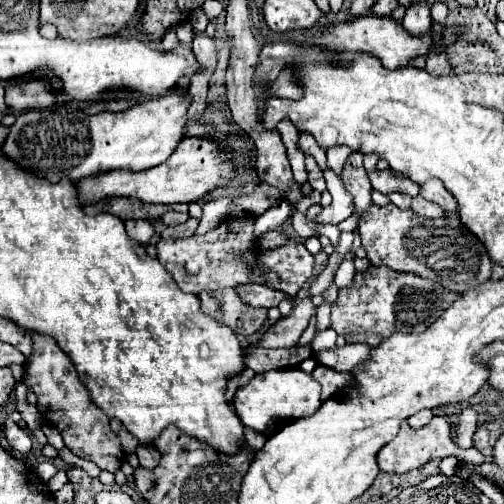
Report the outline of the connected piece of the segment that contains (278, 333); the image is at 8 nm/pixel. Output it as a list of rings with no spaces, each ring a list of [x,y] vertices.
[[[306,296],[306,298],[294,300],[294,312],[290,316],[280,318],[274,326],[270,326],[258,344],[264,348],[292,348],[292,346],[296,346],[298,338],[308,328],[314,312],[316,312],[314,298]]]

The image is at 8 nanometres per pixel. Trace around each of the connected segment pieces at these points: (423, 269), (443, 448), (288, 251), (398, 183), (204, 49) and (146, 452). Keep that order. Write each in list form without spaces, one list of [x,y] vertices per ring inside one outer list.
[[[392,202],[388,206],[372,206],[358,222],[362,246],[372,266],[388,266],[396,272],[412,272],[448,288],[464,292],[492,276],[492,260],[486,246],[458,220],[456,212],[430,220],[412,210],[400,210]]]
[[[434,416],[430,424],[422,426],[422,428],[412,428],[408,426],[408,422],[402,422],[400,424],[400,430],[398,434],[386,444],[380,448],[378,452],[378,468],[382,472],[388,472],[388,474],[404,474],[408,470],[414,470],[414,468],[422,468],[428,460],[432,458],[446,458],[446,456],[456,456],[464,462],[472,462],[472,464],[480,464],[482,462],[482,454],[476,450],[476,448],[460,448],[454,438],[452,438],[452,430],[450,430],[450,424],[444,416]]]
[[[294,240],[274,250],[260,250],[260,262],[264,264],[268,286],[290,294],[290,298],[298,294],[314,272],[312,254]]]
[[[374,170],[374,172],[368,174],[368,178],[370,178],[372,188],[382,192],[382,194],[404,192],[404,194],[410,194],[410,196],[418,196],[418,192],[420,192],[420,186],[416,182],[408,180],[404,174],[394,176],[392,170]]]
[[[206,32],[194,34],[192,48],[194,48],[194,54],[200,60],[200,64],[206,66],[206,70],[212,70],[216,66],[216,46],[214,46],[214,40]]]
[[[138,446],[136,448],[136,456],[140,460],[140,466],[146,468],[146,470],[156,468],[158,462],[160,462],[160,452],[154,446],[150,446],[150,448],[148,446]]]

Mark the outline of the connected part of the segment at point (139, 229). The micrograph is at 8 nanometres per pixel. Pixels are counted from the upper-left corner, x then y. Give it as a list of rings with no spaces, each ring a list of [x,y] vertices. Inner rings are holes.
[[[136,220],[136,222],[124,222],[124,224],[126,224],[128,236],[140,244],[148,244],[154,236],[154,226],[148,220]]]

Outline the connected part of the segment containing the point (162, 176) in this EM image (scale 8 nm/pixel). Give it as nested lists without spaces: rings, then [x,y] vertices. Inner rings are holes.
[[[184,138],[178,148],[172,152],[172,156],[162,162],[160,166],[152,170],[142,170],[142,172],[124,172],[124,170],[114,170],[108,174],[100,174],[98,178],[84,178],[76,184],[78,190],[78,204],[88,206],[96,204],[106,198],[116,198],[116,196],[128,196],[128,198],[138,198],[142,202],[150,204],[176,204],[176,202],[198,202],[204,194],[214,190],[216,186],[226,186],[234,180],[234,164],[224,158],[224,150],[216,146],[216,142],[210,142],[206,138]]]

